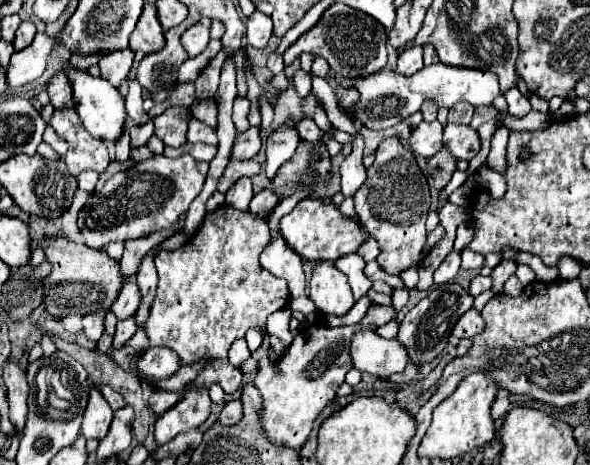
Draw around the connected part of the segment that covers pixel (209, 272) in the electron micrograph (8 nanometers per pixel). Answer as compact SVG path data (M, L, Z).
M221 204L213 214L205 216L201 228L181 248L155 256L159 284L145 332L151 346L175 350L181 364L191 364L199 358L213 360L193 384L209 386L219 382L227 394L233 394L241 386L243 374L229 364L229 346L233 340L243 338L251 326L265 328L267 316L287 306L287 282L271 276L259 264L259 254L267 242L269 228L265 220L247 210L239 212Z

